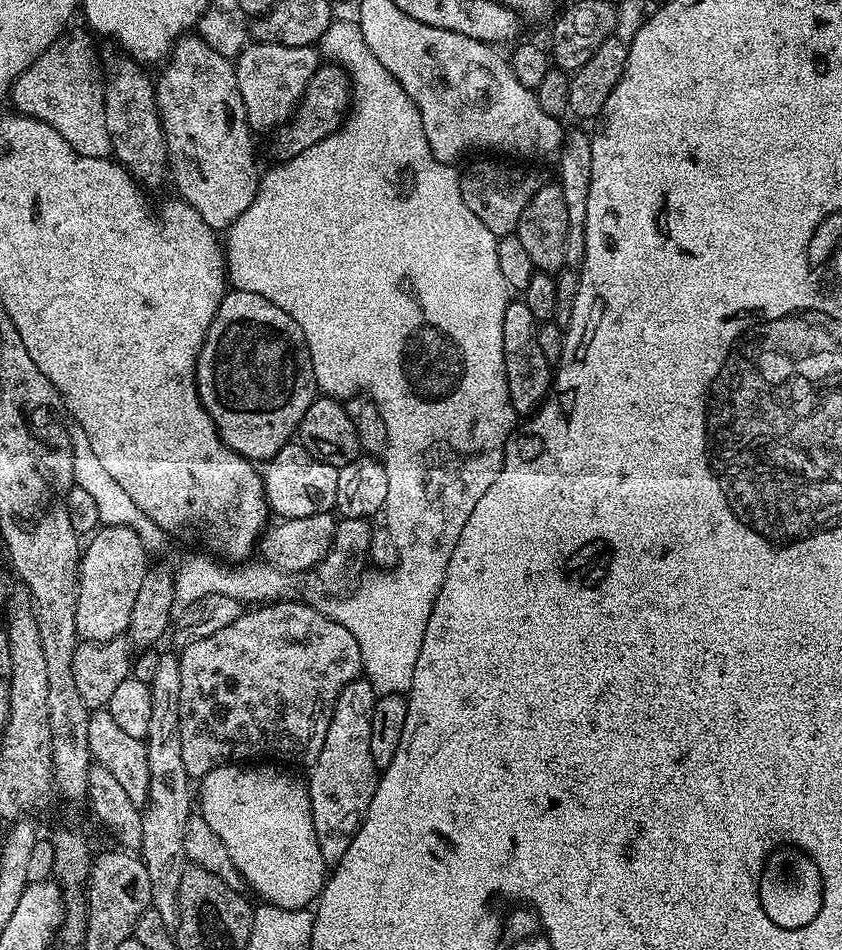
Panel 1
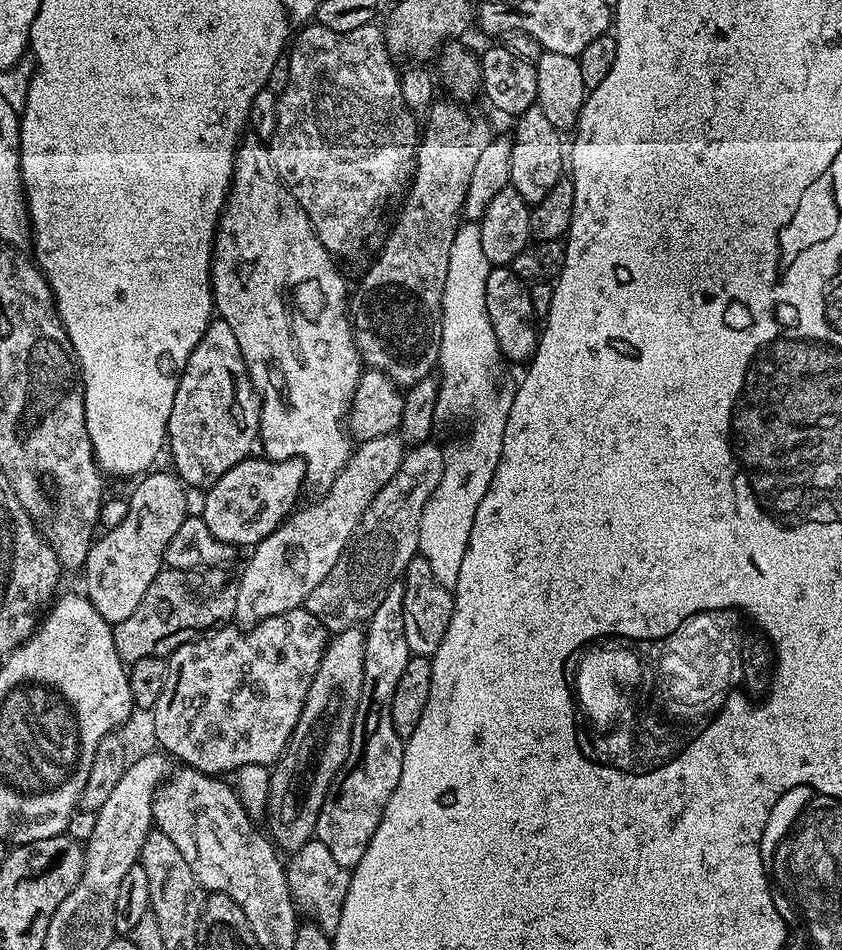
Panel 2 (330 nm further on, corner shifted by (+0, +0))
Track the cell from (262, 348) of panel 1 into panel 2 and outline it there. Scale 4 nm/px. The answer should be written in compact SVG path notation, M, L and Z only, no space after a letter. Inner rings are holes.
M213 319L188 355L174 394L166 437L167 451L172 451L171 467L189 489L207 489L226 470L249 459L248 451L257 447L259 435L260 397L248 377L238 338L225 320Z

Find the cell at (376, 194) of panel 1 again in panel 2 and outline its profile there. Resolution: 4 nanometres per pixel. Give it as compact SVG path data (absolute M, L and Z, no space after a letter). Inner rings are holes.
M464 222L456 230L454 246L450 246L450 270L446 274L444 303L440 314L440 358L438 361L438 402L436 415L441 421L465 420L468 433L451 449L444 453L444 473L442 482L434 490L430 502L422 510L420 523L419 555L430 562L434 578L449 590L455 589L458 570L462 570L462 558L466 558L466 546L470 542L470 530L474 526L474 514L478 514L478 502L486 495L490 478L502 458L502 434L506 434L506 418L510 418L513 389L499 388L496 385L496 360L501 359L500 347L494 334L494 326L486 314L486 278L489 262L482 254L482 234L479 223Z

